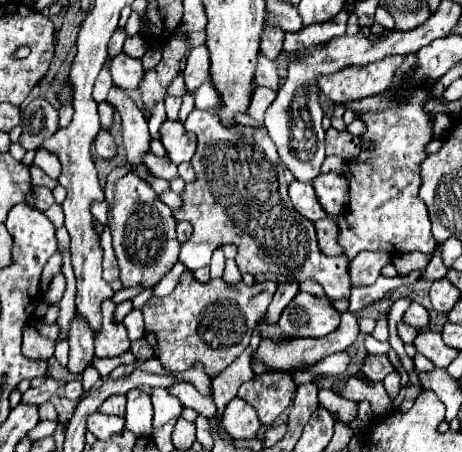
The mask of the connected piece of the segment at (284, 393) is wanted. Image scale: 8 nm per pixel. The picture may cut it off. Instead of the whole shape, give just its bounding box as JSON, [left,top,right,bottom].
[237,373,297,425]

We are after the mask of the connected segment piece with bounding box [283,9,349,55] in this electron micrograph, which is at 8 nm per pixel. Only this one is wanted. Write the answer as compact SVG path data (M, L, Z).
M343 9L337 17L333 17L333 21L325 21L323 25L303 27L299 33L287 33L283 49L293 55L297 51L305 51L309 47L327 43L333 37L341 37L341 35L345 35L347 19L349 19L349 13Z

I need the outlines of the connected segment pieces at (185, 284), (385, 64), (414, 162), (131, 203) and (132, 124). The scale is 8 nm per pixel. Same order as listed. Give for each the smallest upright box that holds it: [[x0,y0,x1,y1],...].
[[143,271,275,379],[319,55,403,103],[323,81,437,259],[105,167,179,289],[107,85,151,175]]

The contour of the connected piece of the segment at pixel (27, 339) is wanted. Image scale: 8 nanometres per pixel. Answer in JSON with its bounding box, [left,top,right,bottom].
[22,321,56,360]

